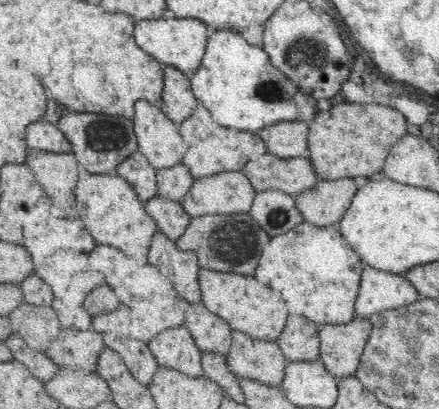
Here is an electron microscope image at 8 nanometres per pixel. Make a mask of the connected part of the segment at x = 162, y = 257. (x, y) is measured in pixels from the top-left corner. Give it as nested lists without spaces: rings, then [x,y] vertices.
[[[158,231],[150,241],[148,261],[152,265],[164,263],[160,273],[164,273],[170,285],[176,288],[180,301],[184,304],[201,302],[200,284],[196,279],[200,267],[196,252],[178,247],[177,241]]]

